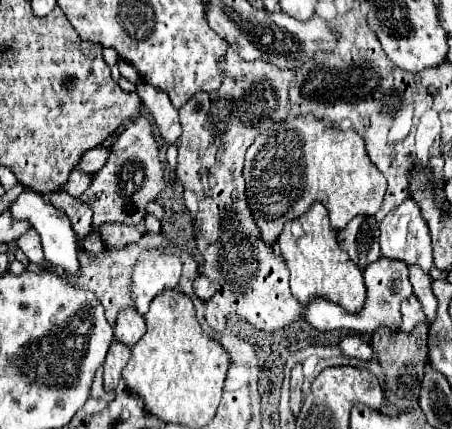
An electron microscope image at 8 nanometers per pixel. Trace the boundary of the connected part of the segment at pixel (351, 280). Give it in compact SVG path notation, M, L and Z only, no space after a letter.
M314 203L306 215L286 223L278 235L278 245L282 257L288 261L290 287L294 297L306 305L314 295L322 295L346 311L360 311L366 299L366 287L362 279L362 269L340 249L336 241L336 231L330 227L328 211L322 203Z

